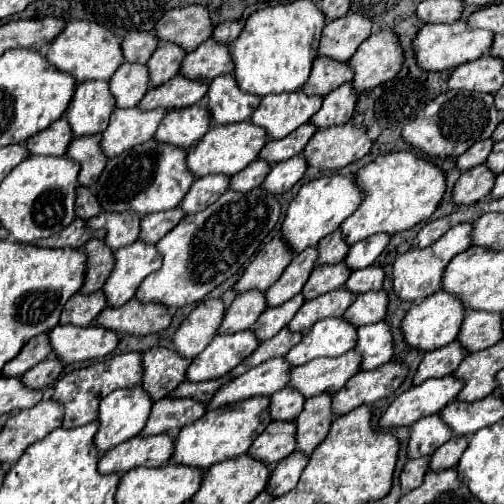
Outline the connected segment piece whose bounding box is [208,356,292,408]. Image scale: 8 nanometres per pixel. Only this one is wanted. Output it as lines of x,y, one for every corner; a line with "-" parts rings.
272,358
256,368
250,368
246,374
234,378
230,384
224,384
216,396
208,402
208,408
218,408
222,404
234,404
252,396
272,396
284,388
284,376
292,364
284,364
284,358

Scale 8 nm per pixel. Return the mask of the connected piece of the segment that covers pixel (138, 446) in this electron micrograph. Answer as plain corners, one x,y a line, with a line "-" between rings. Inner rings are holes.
170,434
136,436
104,452
98,462
98,470
102,474
122,474
138,466
162,466
170,460
172,452
174,440

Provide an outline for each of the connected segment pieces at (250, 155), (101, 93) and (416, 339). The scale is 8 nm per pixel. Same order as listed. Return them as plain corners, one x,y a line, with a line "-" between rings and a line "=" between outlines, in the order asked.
244,120
240,124
212,124
208,134
188,148
188,168
196,174
196,178
208,174
234,176
258,158
266,142
268,136
264,136
264,128
252,124
252,120
=
106,80
80,82
76,94
66,110
66,120
74,136
100,134
108,126
110,114
116,110
116,100
=
438,290
436,294
424,298
424,302
414,304
408,310
408,314
404,316
402,328
404,328
406,342
410,346
430,352
430,350
436,350
436,348
442,348
442,346
454,342
462,320
464,320
464,304
460,304
460,300
456,300
456,296
448,296
448,292

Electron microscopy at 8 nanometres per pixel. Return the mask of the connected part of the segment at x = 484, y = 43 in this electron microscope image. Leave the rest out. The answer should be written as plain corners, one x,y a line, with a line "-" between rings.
456,20
452,24
426,24
414,38
416,60
418,60
420,68
424,68
424,70
456,68
460,64
480,58
482,54
488,54
492,48
492,38
494,38
492,32
470,30
466,26
466,20

